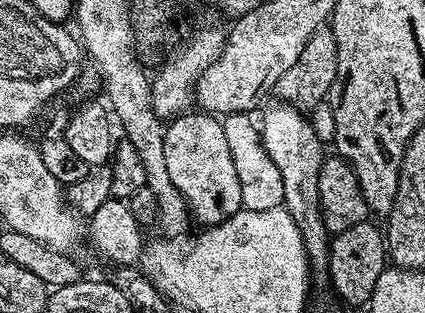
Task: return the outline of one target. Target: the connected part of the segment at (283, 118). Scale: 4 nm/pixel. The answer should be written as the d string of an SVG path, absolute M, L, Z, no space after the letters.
M274 102L274 105L267 110L260 121L260 133L264 150L267 156L276 164L276 170L279 171L280 179L283 182L283 200L281 207L288 210L288 214L292 214L292 222L296 222L296 230L300 230L300 238L304 244L306 257L310 263L310 274L312 284L315 289L326 288L330 279L330 241L331 233L326 231L324 222L322 221L322 211L318 205L318 175L320 174L320 166L324 159L323 141L314 137L314 131L310 125L309 119L303 113L289 107L283 106L281 103Z

